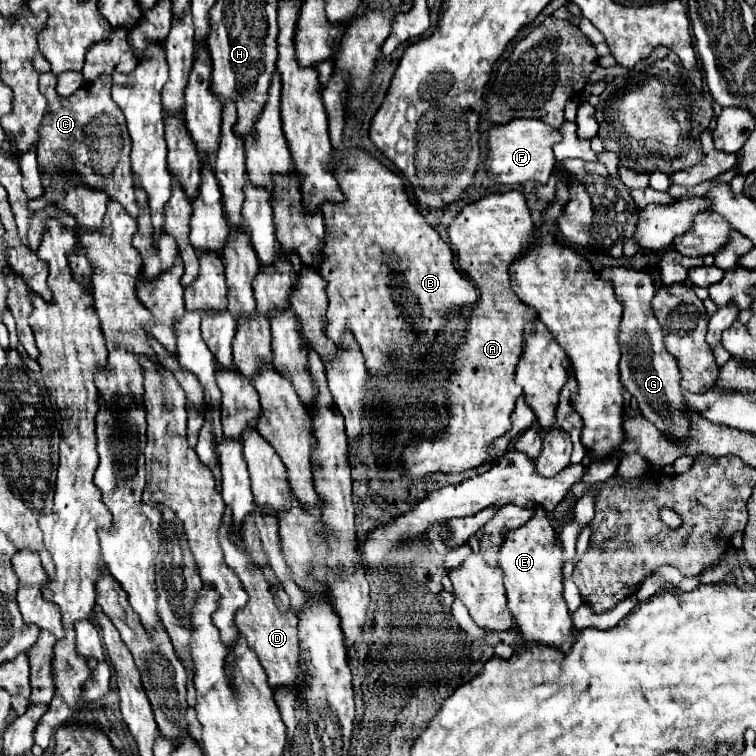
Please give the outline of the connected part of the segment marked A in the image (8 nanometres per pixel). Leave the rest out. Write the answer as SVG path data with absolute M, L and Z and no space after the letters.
M512 190L506 194L490 194L486 198L480 198L468 204L450 224L448 236L452 246L458 244L454 246L458 254L458 264L470 276L470 280L474 280L480 292L480 300L478 300L478 308L474 308L468 320L466 342L458 346L458 360L454 364L452 378L450 378L448 400L446 400L446 406L450 410L450 424L444 428L444 432L436 440L420 440L416 450L408 448L404 452L404 468L412 476L424 476L432 472L464 472L470 468L478 468L480 464L486 462L494 440L504 436L512 428L510 412L514 410L516 398L522 394L522 390L514 382L514 370L522 352L524 326L535 320L535 312L532 308L528 308L521 301L516 304L516 294L510 288L510 274L508 274L510 262L518 260L538 240L536 228L532 224L530 212L526 208L526 198L522 196L522 192Z

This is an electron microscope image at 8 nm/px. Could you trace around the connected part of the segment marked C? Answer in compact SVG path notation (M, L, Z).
M50 72L40 74L40 92L48 100L48 108L42 118L42 128L40 128L40 142L52 142L52 150L60 152L62 156L74 156L74 160L80 164L78 172L80 172L82 184L90 186L92 190L106 192L110 200L120 202L132 218L138 218L134 184L130 178L130 136L126 134L126 120L122 118L122 110L118 110L118 106L110 98L110 88L112 88L110 78L98 78L98 82L88 82L82 88L78 88L72 96L62 98L56 94L54 74Z

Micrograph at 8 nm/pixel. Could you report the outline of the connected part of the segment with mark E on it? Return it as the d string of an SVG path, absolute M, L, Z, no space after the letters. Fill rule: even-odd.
M536 508L534 518L526 526L506 534L498 552L498 566L504 570L508 608L522 638L528 644L542 644L568 652L574 644L574 628L562 598L562 542L544 510Z

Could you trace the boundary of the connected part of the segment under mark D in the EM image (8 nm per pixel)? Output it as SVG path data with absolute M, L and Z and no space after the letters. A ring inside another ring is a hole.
M222 526L222 532L220 532L220 544L222 544L222 550L224 550L224 558L226 558L226 564L236 572L236 576L242 580L242 586L244 590L248 592L250 596L250 602L246 608L238 610L238 614L234 616L234 624L238 628L238 634L242 638L246 638L248 646L258 654L260 658L260 664L262 668L266 670L266 676L268 676L268 684L272 690L278 690L278 688L292 688L296 686L300 680L302 680L302 672L300 672L300 646L298 646L298 616L288 608L284 614L280 614L276 602L274 602L274 596L270 592L270 586L272 584L278 584L272 568L268 568L268 564L258 564L254 562L252 558L246 558L246 554L242 554L242 550L234 550L234 546L230 546L230 538L228 538L228 530L230 526ZM246 562L254 562L254 570L246 570Z

